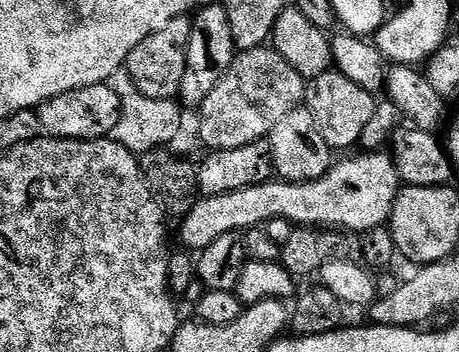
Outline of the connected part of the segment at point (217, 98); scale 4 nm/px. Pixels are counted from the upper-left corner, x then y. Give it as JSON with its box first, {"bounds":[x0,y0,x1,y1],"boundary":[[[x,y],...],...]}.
{"bounds":[200,47,306,151],"boundary":[[[271,47],[237,52],[218,87],[200,104],[200,141],[208,151],[237,149],[263,142],[290,111],[304,105],[306,79]]]}

